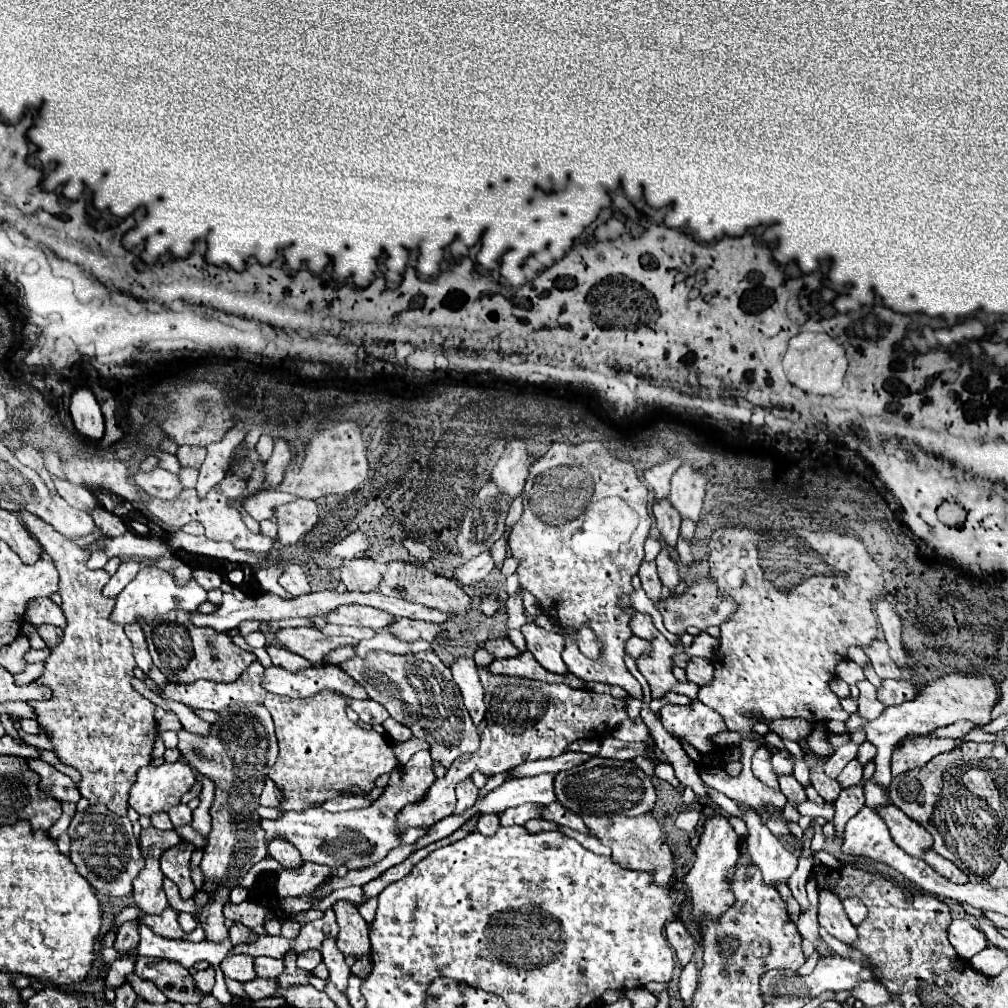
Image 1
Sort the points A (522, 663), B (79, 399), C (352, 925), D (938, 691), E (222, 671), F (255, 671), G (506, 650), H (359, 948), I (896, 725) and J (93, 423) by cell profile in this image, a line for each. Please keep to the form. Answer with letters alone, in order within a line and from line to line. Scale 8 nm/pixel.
A
B J
C H
D I
E
F
G

